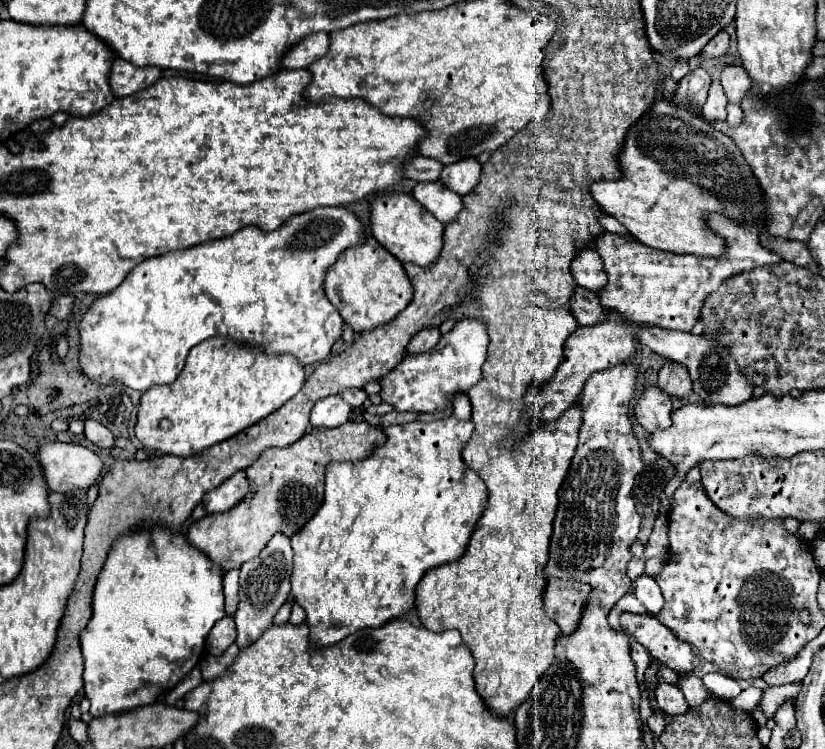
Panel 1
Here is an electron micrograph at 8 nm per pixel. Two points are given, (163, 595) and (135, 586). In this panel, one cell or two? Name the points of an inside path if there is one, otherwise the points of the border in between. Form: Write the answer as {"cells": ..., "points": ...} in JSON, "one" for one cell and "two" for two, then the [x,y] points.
{"cells":"one","points":[[148,594]]}

